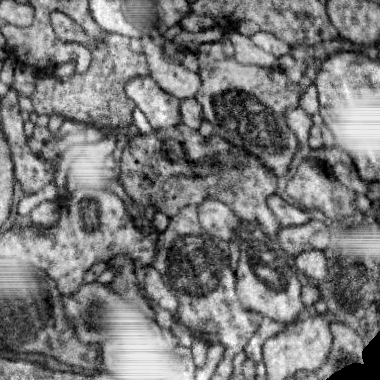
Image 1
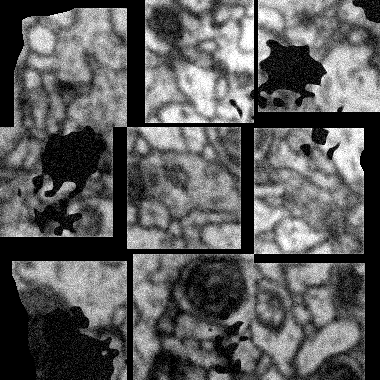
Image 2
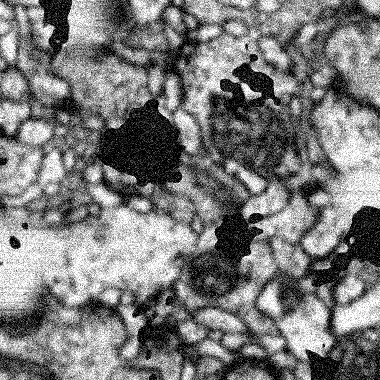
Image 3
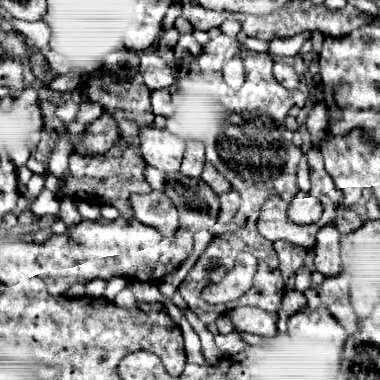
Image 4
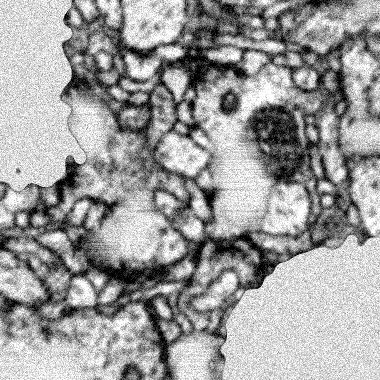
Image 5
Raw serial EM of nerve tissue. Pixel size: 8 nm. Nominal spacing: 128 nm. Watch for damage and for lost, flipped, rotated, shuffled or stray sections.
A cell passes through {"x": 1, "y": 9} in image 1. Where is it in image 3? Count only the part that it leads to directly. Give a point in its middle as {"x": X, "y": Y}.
{"x": 2, "y": 10}

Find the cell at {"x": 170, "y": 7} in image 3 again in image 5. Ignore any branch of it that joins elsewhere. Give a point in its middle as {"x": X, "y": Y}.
{"x": 230, "y": 56}

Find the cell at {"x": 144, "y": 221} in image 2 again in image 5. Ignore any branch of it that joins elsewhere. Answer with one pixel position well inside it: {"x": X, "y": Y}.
{"x": 183, "y": 218}

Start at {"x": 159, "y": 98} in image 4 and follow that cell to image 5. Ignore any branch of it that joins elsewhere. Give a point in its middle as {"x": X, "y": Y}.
{"x": 185, "y": 113}

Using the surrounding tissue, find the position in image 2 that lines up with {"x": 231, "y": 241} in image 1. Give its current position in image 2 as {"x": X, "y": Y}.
{"x": 248, "y": 258}

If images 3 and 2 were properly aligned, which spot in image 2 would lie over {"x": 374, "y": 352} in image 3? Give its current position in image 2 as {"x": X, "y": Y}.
{"x": 356, "y": 375}

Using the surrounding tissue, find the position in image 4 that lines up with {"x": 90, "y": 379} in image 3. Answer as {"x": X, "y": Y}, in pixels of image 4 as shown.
{"x": 91, "y": 371}

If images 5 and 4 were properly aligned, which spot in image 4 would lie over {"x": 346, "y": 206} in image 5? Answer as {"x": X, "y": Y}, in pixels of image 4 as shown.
{"x": 361, "y": 201}

